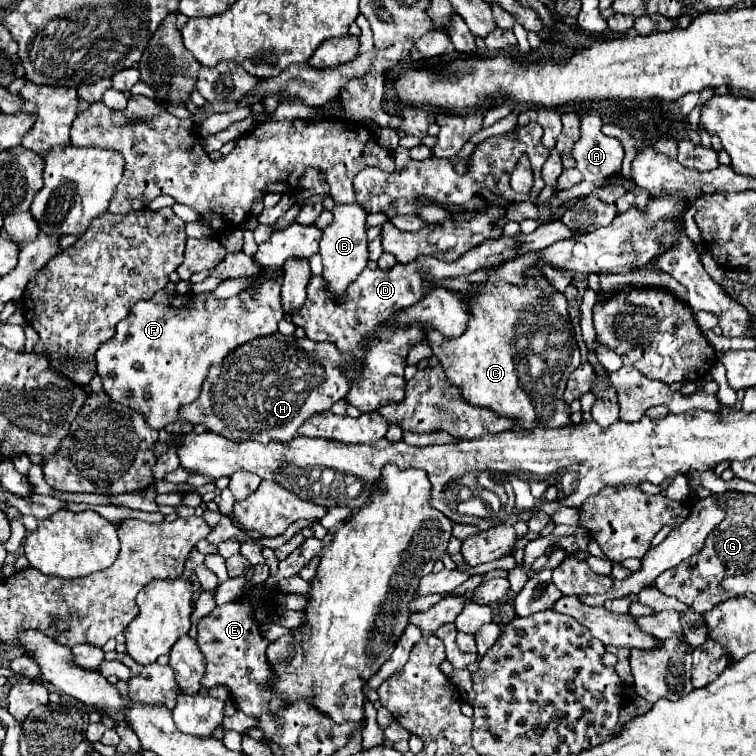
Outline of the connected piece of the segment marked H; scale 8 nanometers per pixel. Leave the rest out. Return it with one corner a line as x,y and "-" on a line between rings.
276,332
272,336
242,344
228,354
224,364
210,368
198,400
186,408
180,408
180,420
204,424
214,434
222,434
230,440
256,440
264,444
272,440
292,440
298,436
300,424
304,424
312,414
330,410
334,402
348,394
348,388
352,388
352,378
348,378
348,372
360,374
360,360
356,360
352,352
340,352
328,342
312,342
308,338
282,336

